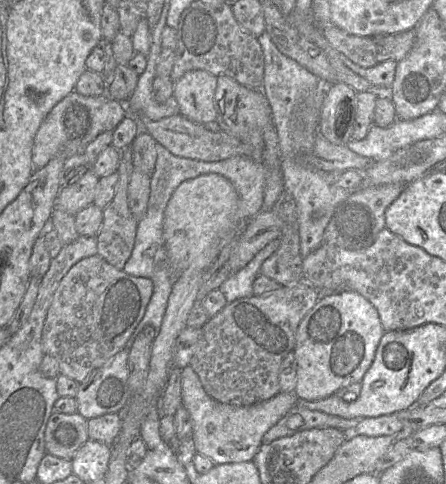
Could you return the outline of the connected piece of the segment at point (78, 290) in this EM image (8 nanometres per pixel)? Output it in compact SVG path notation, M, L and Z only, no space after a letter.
M98 254L81 259L69 269L54 292L42 330L44 354L51 355L57 360L61 375L77 383L82 382L90 372L105 365L124 349L142 320L152 293L153 283L149 278L129 275L109 264Z

